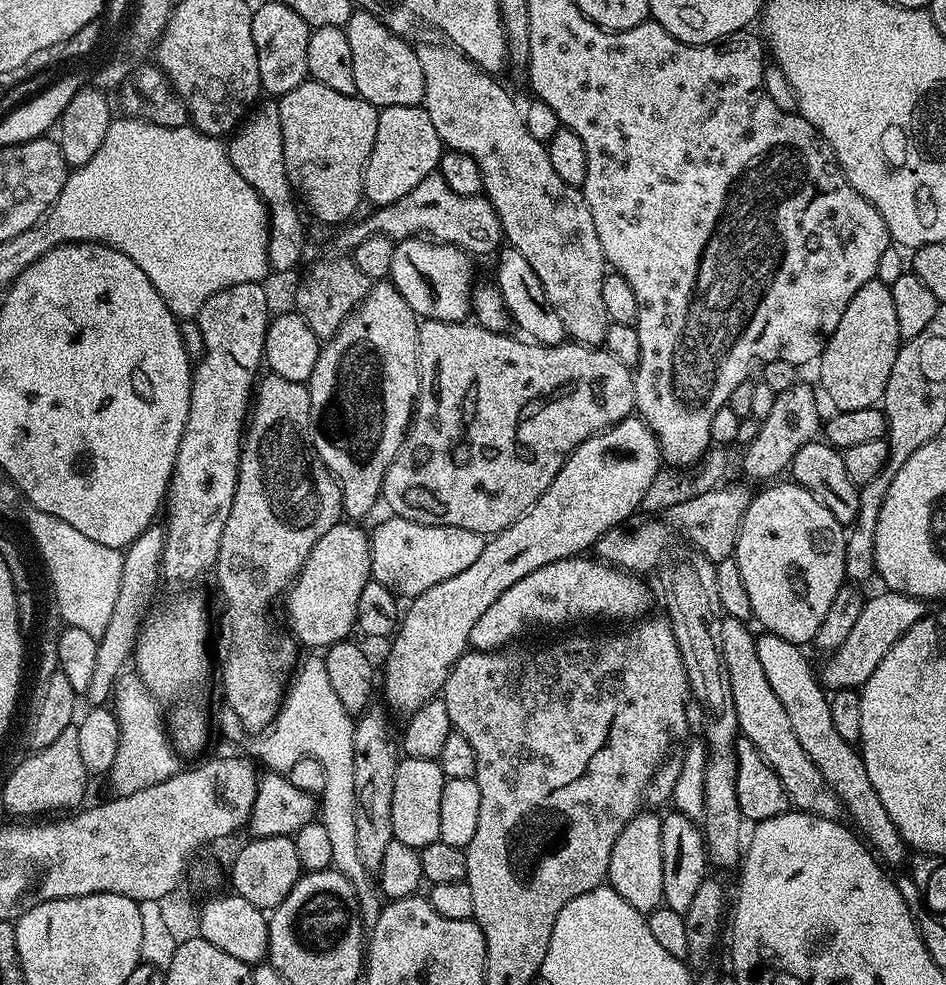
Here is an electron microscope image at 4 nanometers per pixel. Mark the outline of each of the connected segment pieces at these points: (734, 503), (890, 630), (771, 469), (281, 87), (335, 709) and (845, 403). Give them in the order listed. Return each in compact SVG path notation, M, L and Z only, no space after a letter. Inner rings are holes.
M717 486L709 492L698 494L681 504L670 506L663 513L664 524L672 532L685 536L692 544L697 544L699 555L713 562L725 560L734 555L736 539L740 533L740 523L746 514L753 493L744 488L724 488Z
M880 590L877 596L869 595L864 602L862 614L858 614L858 622L854 622L854 630L846 637L846 642L831 653L832 656L824 664L824 669L819 669L818 676L823 687L828 690L838 688L864 687L864 684L878 670L878 662L886 658L890 646L910 630L926 614L926 604L923 600L915 600L904 592L889 592Z
M797 382L789 389L776 394L776 401L766 414L766 418L759 421L752 441L744 452L744 472L752 480L772 482L777 479L780 471L791 465L794 454L802 450L812 440L817 439L822 432L822 415L816 405L816 396L803 382ZM776 476L776 477L775 477Z
M281 3L280 12L255 13L252 21L254 46L258 50L258 74L261 89L269 97L279 98L294 90L303 80L309 79L306 46L310 46L310 29L306 21L298 18L290 6Z
M316 654L309 656L312 657L293 671L280 704L280 713L261 739L265 740L260 748L264 752L276 752L274 768L281 774L287 774L290 766L303 756L322 762L322 770L326 770L326 786L318 804L318 819L326 826L334 846L332 867L355 884L357 893L364 894L371 884L373 887L374 880L366 866L362 866L362 854L358 854L358 829L354 823L354 716L347 712L341 699L334 694L323 659Z
M875 279L866 282L850 300L842 319L838 322L834 334L827 340L823 353L817 361L818 380L839 412L862 410L879 405L884 398L886 382L889 381L890 369L894 366L902 337L898 330L898 314L895 313L894 298L891 287Z

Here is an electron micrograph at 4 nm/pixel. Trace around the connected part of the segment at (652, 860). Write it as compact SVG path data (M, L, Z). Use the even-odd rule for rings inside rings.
M642 810L618 834L614 850L610 850L607 887L613 888L634 910L642 914L654 911L664 904L664 879L662 878L662 826L655 811Z

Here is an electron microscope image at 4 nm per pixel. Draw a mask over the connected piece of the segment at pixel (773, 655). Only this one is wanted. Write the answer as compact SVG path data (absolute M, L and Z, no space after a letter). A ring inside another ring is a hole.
M771 634L756 636L758 662L762 662L762 671L770 681L770 690L774 690L778 702L782 702L782 707L790 717L790 726L794 726L794 734L798 737L802 750L806 750L810 762L818 766L827 784L832 785L843 811L852 815L851 823L866 841L869 849L885 865L903 865L908 852L907 845L894 822L890 822L890 814L886 814L886 806L882 806L878 790L874 790L873 784L870 783L870 774L866 774L863 756L853 745L840 737L838 729L834 727L834 721L830 718L829 697L814 668L812 672L811 666L808 665L804 651L801 645L792 644L786 638L778 638Z

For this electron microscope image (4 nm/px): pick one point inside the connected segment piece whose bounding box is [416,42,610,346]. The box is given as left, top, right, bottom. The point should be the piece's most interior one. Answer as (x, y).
(547, 220)

